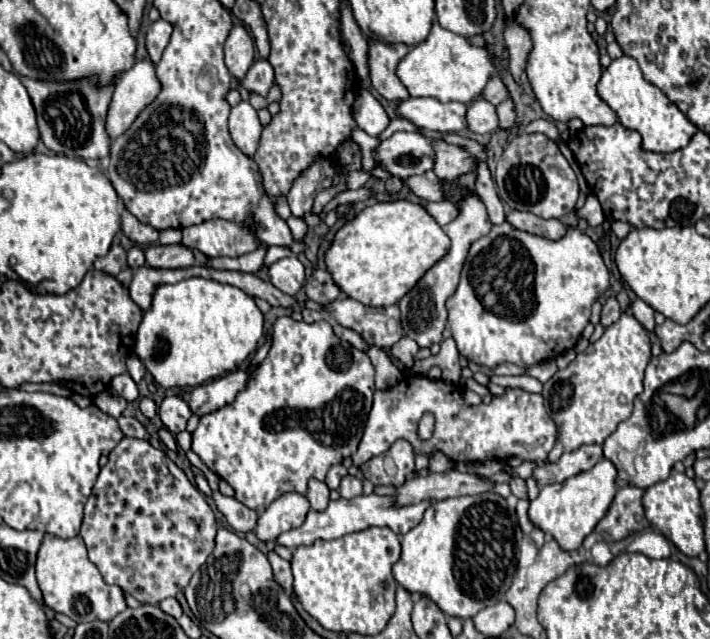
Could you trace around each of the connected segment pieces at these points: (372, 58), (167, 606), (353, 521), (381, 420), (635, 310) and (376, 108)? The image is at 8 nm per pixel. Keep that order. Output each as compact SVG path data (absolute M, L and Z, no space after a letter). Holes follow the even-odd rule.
M369 39L369 79L371 79L371 89L375 89L379 95L383 95L387 101L395 103L401 101L403 97L409 97L407 89L399 85L399 79L395 77L395 61L407 53L407 45L395 43L387 45L383 41L373 41Z
M167 597L167 599L163 599L163 601L159 603L159 607L161 607L165 613L169 613L171 617L175 617L175 619L179 619L181 613L183 613L183 609L181 609L181 605L179 605L179 601L177 601L175 597Z
M375 493L359 495L359 497L353 497L353 499L337 499L337 501L329 501L325 511L313 511L311 509L301 527L281 533L275 539L275 543L283 545L283 547L301 547L301 545L311 545L315 539L337 539L337 537L343 537L347 533L363 531L363 529L373 527L373 525L375 527L389 527L397 535L403 535L421 521L427 505L431 505L431 501L421 501L419 505L395 507L395 499L391 495L381 497L381 495L375 495Z
M407 375L395 387L387 391L375 391L373 409L369 413L363 439L353 453L353 465L359 467L371 457L385 453L397 439L407 439L413 445L415 453L443 451L455 463L483 463L489 459L507 461L511 457L545 463L549 451L555 445L557 429L555 421L547 415L543 397L539 393L505 389L503 395L493 395L491 403L465 407L461 387L445 383L441 379L435 381L421 375ZM423 413L433 413L435 417L433 435L425 441L417 435L417 425Z
M641 299L633 301L633 303L631 303L631 315L633 315L647 331L653 331L653 327L655 327L655 319L653 319L655 311L653 311L647 303L643 303Z
M361 89L353 103L353 119L367 135L379 135L389 125L385 109L367 89Z

